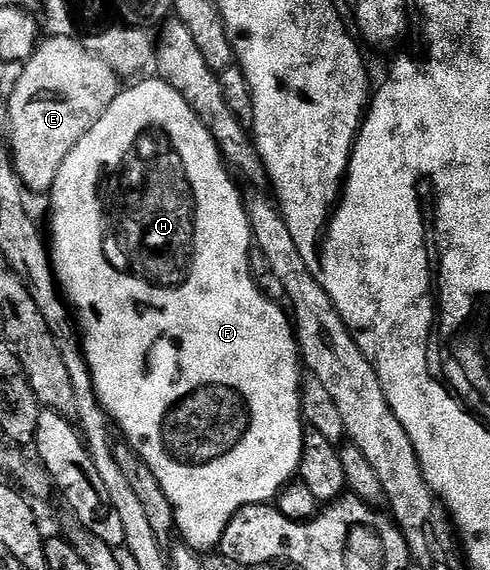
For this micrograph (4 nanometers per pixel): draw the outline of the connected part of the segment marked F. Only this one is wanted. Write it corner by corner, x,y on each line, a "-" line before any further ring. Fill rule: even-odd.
162,79
155,81
143,81
131,83
113,99
113,103
97,119
95,126
87,132
65,155
65,163
57,171
57,179
53,183
49,200
51,200
51,237
49,233
49,248
51,264
57,270
58,284
69,302
70,308
77,314
77,325
81,333
81,344
84,359
87,360
89,371
92,375
93,387
96,395
103,405
108,418
113,422
114,428
124,433
126,444
149,463
153,475
157,475
157,483
161,483
161,491
169,498
169,503
175,509
175,528
178,536
186,544
196,551
203,549
214,550
223,537
223,532
231,516
241,507
246,505
262,505
271,503
282,492
285,485
299,472
301,463
301,447
303,446
303,431
305,422
301,411
301,395
299,387
301,376
301,358
299,356
299,343
295,339
295,326
288,310
282,304
270,301
261,290
255,286
255,277
251,274
251,249
253,253
253,238
251,236
251,224
247,218
247,206
244,194
239,194
235,186
236,178
229,172
223,157
219,153
217,143
209,135
205,123
197,119
193,107
185,103
185,99
169,83
-
158,131
165,135
175,137
171,145
174,156
178,161
187,161
187,173
191,173
191,181
195,181
195,258
193,259
193,275
191,282
179,293
158,293
155,289
146,289
139,286
139,281
127,281
127,277
119,277
115,269
107,269
107,261
103,261
103,253
99,253
99,205
95,205
95,181
108,176
107,165
119,165
123,160
132,156
135,144
139,138

